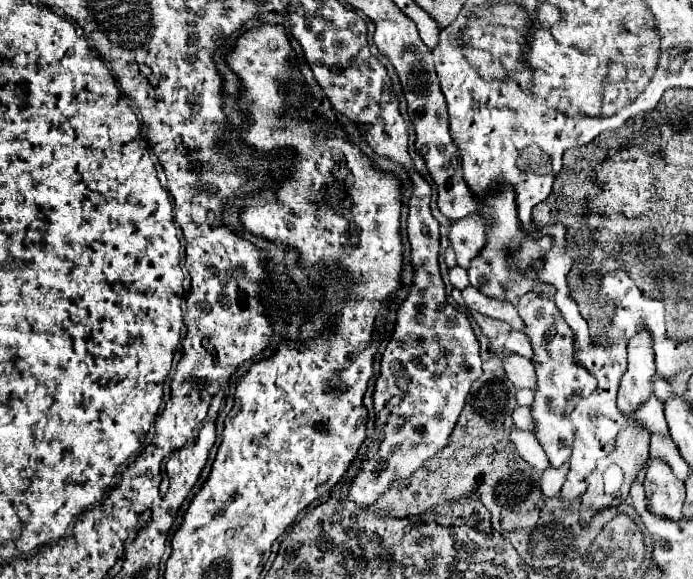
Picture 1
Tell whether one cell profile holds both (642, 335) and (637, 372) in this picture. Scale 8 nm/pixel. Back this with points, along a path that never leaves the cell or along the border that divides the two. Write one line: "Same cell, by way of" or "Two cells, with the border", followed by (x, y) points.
Same cell, by way of (641, 354)

